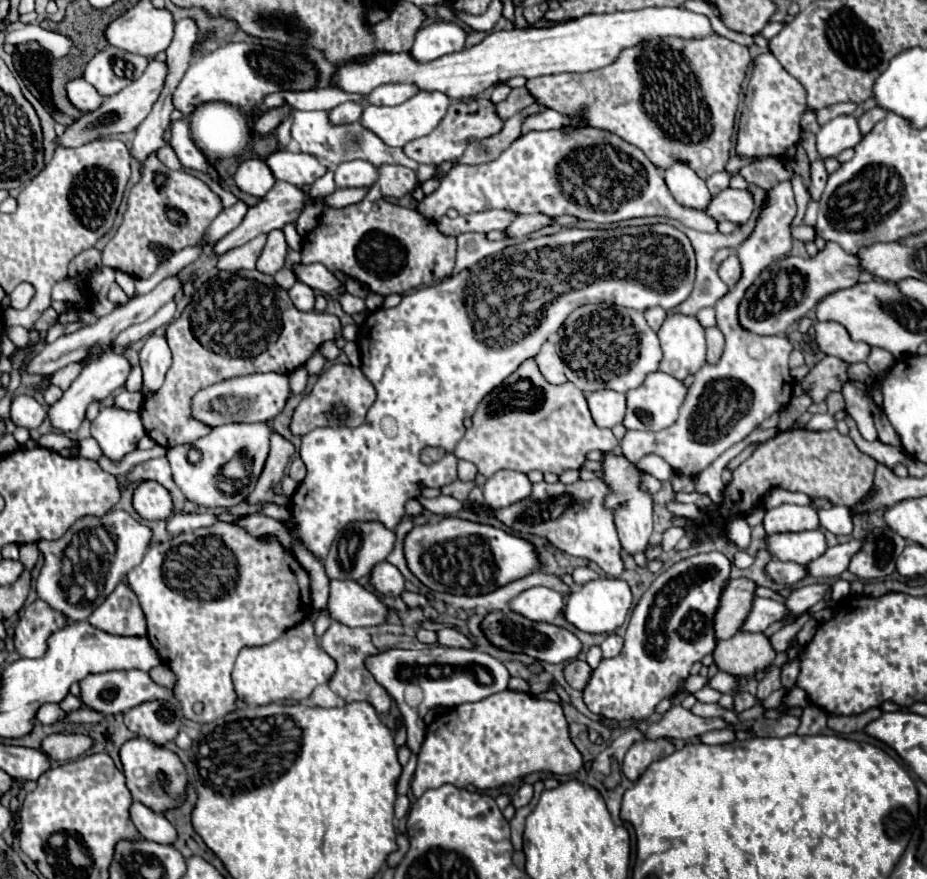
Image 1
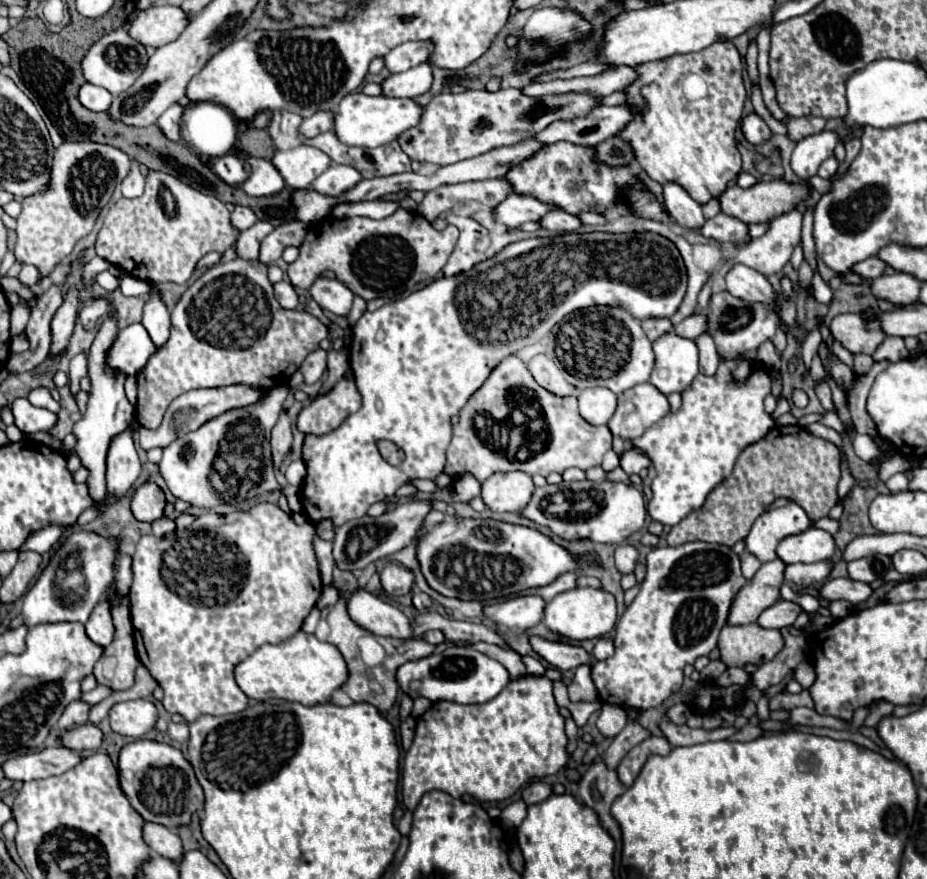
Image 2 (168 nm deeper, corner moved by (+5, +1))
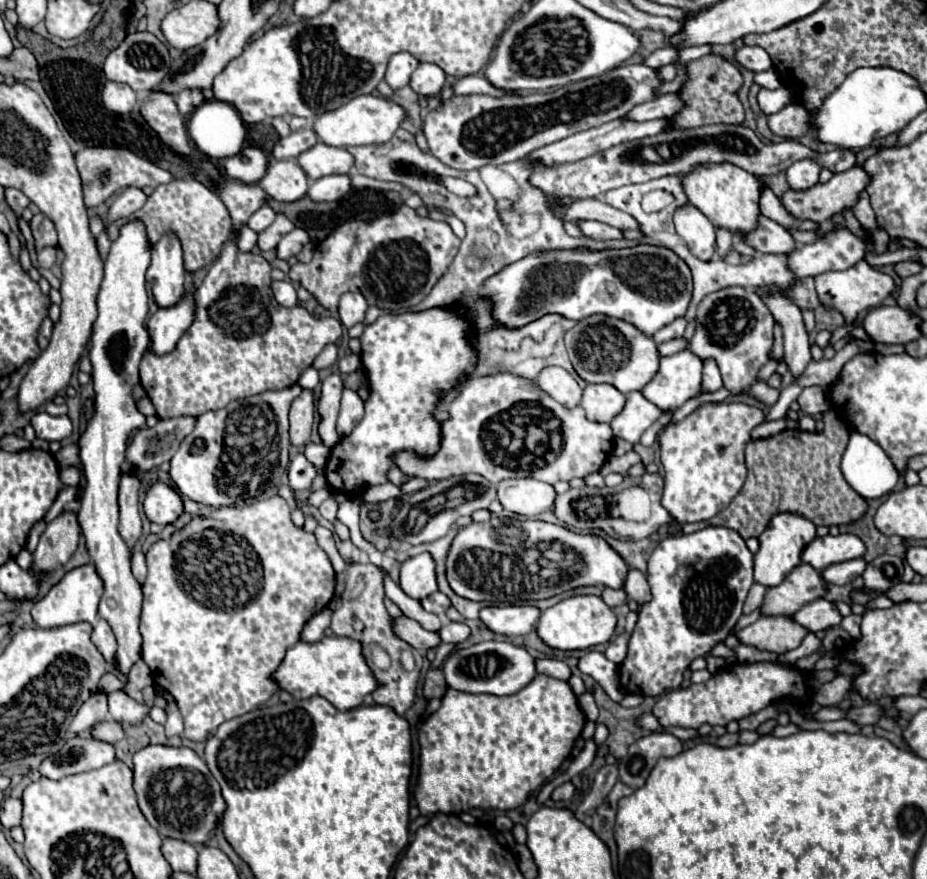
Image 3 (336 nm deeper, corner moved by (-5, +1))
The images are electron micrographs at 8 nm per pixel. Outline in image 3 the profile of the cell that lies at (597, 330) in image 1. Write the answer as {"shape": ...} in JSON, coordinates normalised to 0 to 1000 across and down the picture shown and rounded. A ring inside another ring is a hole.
{"shape":[[[636,358],[626,363],[608,381],[617,418],[632,436],[658,436],[671,447],[690,445],[710,424],[712,402],[703,383],[695,381],[677,365],[656,358]]]}

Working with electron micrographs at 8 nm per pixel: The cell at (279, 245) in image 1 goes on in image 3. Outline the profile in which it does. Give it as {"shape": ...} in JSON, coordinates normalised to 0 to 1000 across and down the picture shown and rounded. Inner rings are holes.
{"shape":[[[317,261],[317,263],[313,263],[313,265],[309,265],[304,272],[302,272],[302,276],[300,276],[300,281],[298,281],[298,288],[300,288],[300,295],[313,295],[315,290],[321,290],[324,288],[324,283],[332,276],[332,265],[328,263],[328,261]]]}

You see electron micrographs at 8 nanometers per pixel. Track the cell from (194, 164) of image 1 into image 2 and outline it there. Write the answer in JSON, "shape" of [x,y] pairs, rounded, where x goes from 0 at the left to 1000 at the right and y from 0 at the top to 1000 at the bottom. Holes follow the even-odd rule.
{"shape":[[[186,117],[170,135],[170,144],[177,149],[177,154],[181,154],[181,158],[186,160],[194,160],[194,131],[196,131],[198,122],[192,117]]]}

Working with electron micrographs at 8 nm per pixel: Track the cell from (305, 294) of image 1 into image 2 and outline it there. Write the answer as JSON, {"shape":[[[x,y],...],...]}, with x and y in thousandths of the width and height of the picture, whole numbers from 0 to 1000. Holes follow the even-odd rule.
{"shape":[[[302,320],[296,324],[296,336],[300,340],[300,345],[306,349],[306,352],[319,352],[321,349],[321,336],[319,336],[319,329],[315,327],[313,320]]]}

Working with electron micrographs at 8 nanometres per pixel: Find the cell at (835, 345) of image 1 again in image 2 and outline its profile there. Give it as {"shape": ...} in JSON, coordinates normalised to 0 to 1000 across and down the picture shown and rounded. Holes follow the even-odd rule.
{"shape":[[[910,356],[900,361],[900,365],[895,367],[895,379],[900,386],[904,386],[917,402],[934,402],[941,404],[945,399],[945,395],[956,386],[956,379],[949,372],[949,365],[939,361],[934,363],[930,356]]]}

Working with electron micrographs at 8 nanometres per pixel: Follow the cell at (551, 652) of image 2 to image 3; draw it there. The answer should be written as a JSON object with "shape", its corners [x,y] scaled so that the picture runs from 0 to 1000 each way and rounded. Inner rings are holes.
{"shape":[[[634,741],[630,747],[624,750],[624,761],[632,768],[636,768],[660,797],[671,797],[671,786],[667,782],[667,757],[656,752],[652,743]]]}

